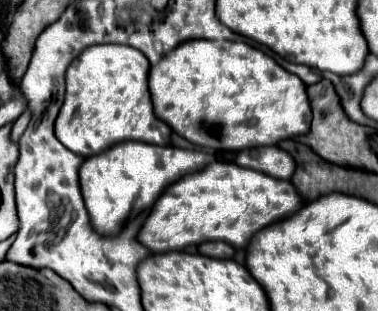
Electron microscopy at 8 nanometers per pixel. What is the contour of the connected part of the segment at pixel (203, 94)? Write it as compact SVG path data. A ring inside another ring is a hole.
M192 39L178 45L150 69L150 93L156 117L168 123L174 133L194 145L214 147L218 151L242 151L248 147L276 145L278 141L306 135L312 123L306 85L300 77L282 69L266 53L242 41Z

